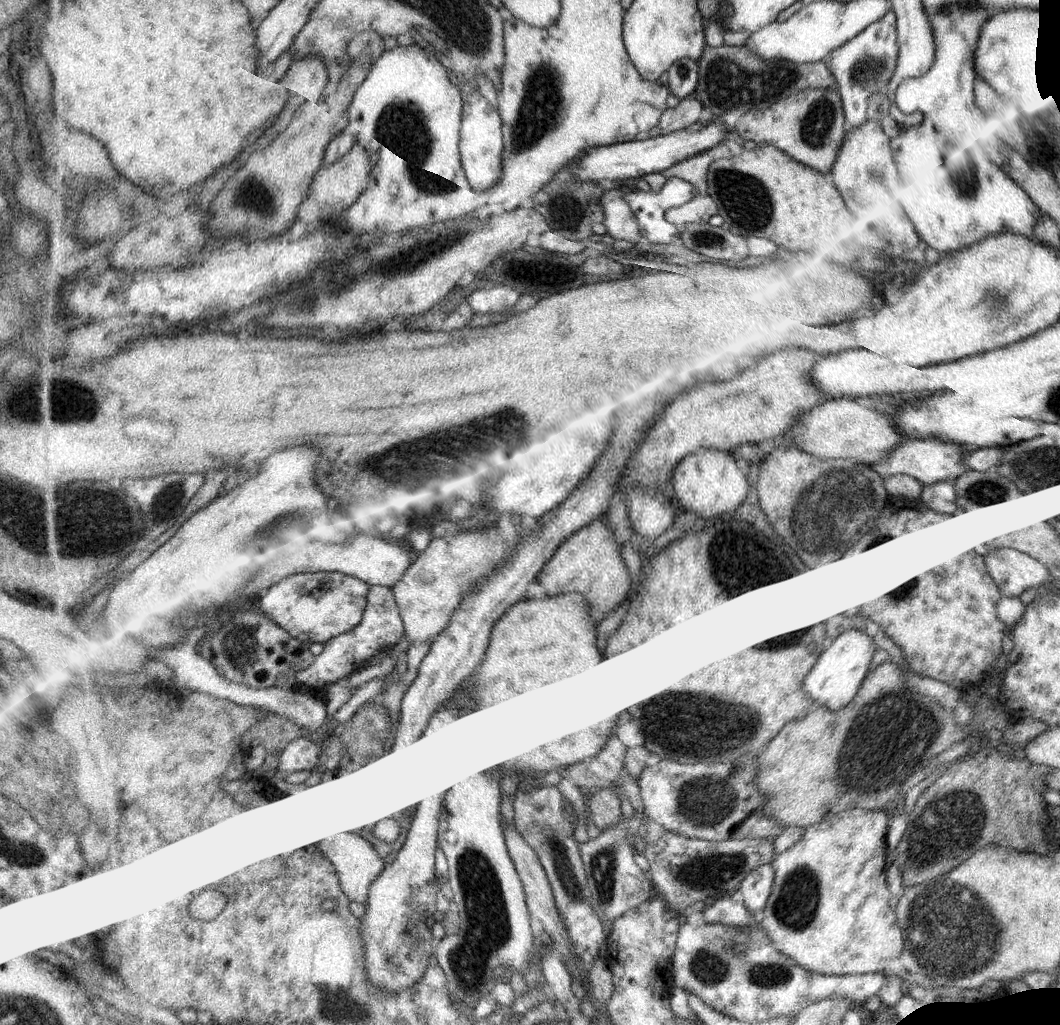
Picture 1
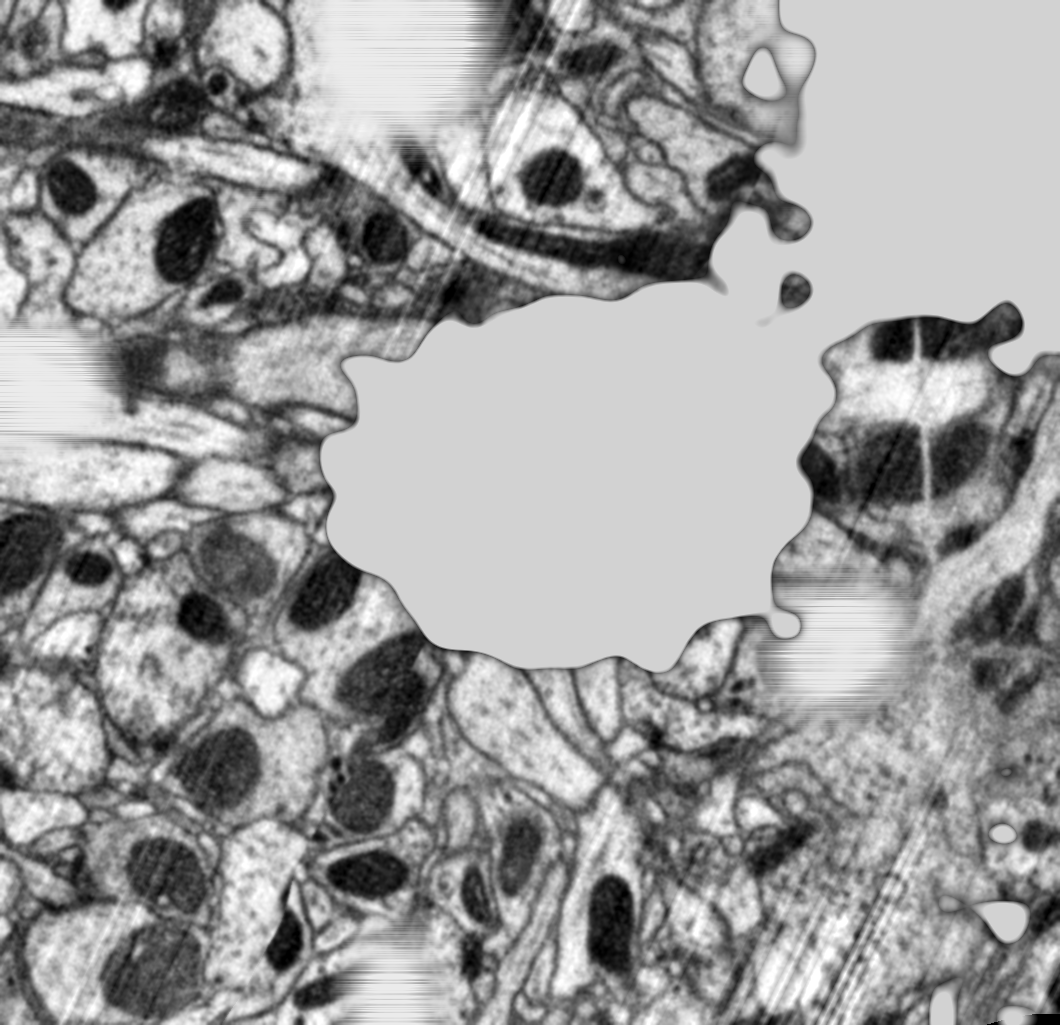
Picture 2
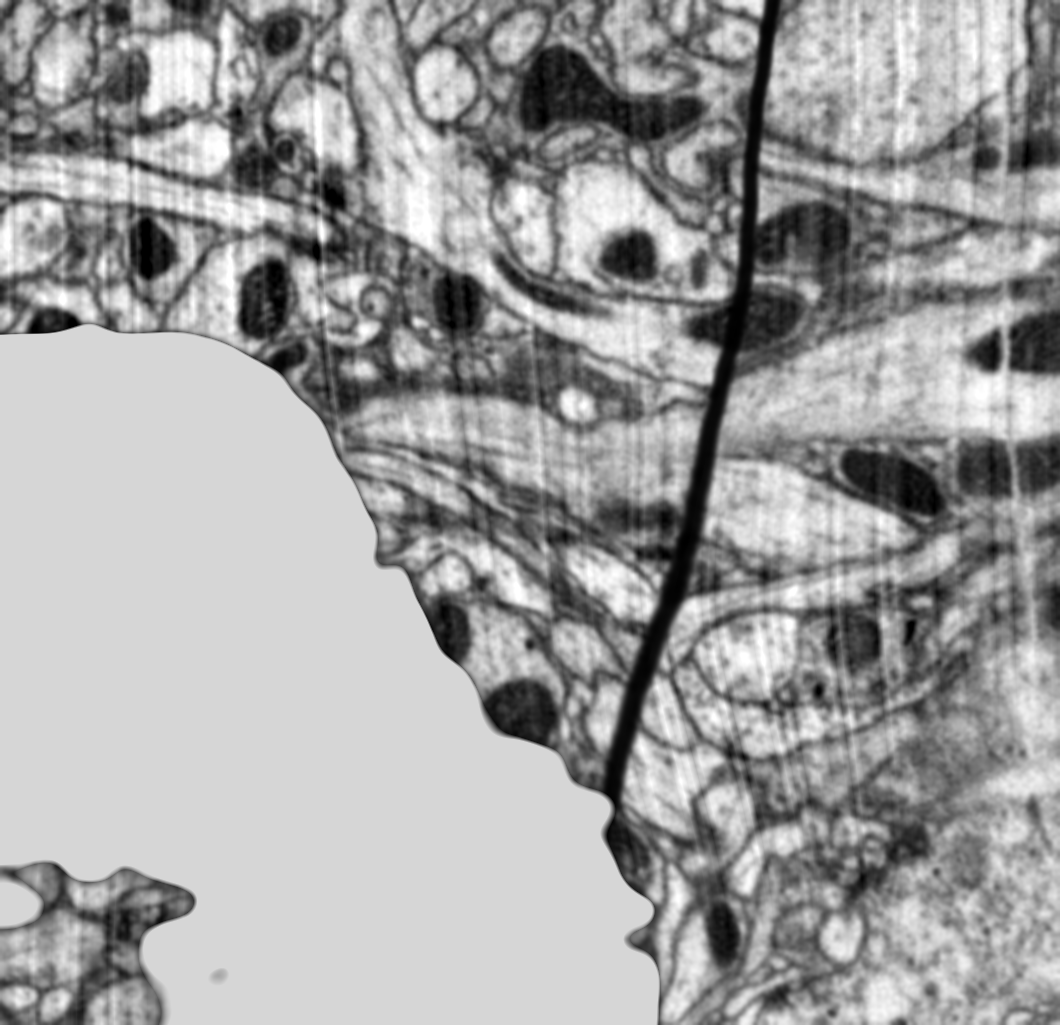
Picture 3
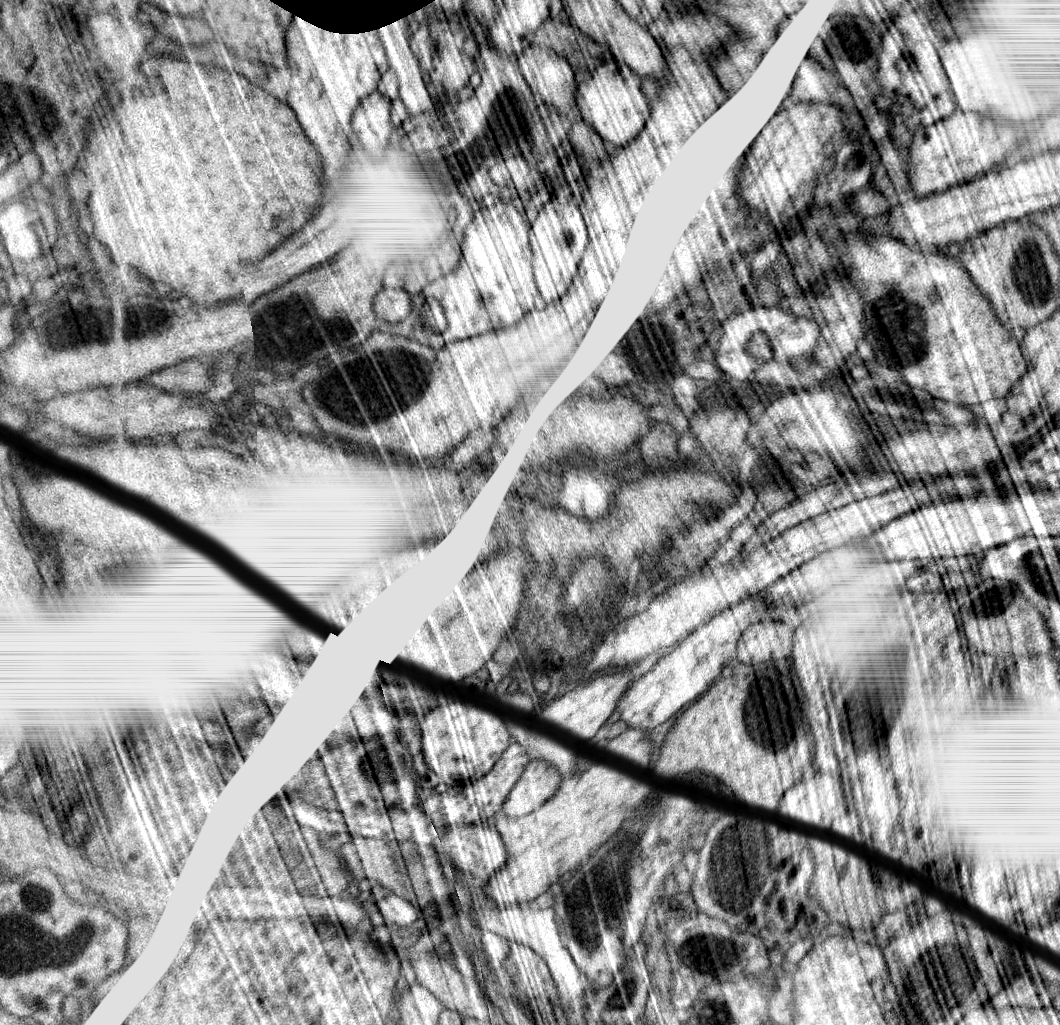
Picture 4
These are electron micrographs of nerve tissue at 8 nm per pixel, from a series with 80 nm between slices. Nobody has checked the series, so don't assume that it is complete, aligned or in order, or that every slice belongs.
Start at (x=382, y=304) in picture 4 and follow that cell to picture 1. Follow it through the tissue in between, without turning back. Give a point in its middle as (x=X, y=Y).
(x=341, y=186)

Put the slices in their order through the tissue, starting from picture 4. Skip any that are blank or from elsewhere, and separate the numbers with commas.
4, 3, 2, 1

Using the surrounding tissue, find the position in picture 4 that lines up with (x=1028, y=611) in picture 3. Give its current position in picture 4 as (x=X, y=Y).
(x=163, y=744)

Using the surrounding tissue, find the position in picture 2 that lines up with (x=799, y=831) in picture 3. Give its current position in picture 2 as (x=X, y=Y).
(x=704, y=818)

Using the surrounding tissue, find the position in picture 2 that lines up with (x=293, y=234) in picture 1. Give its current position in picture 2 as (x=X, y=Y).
(x=694, y=210)

